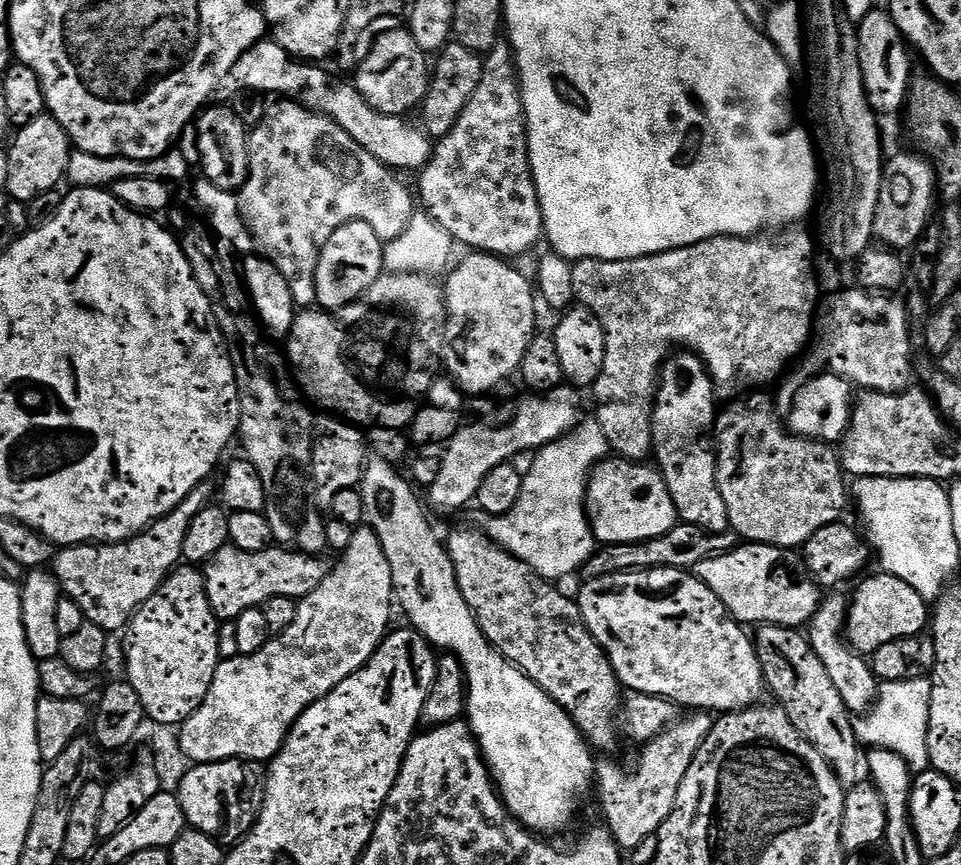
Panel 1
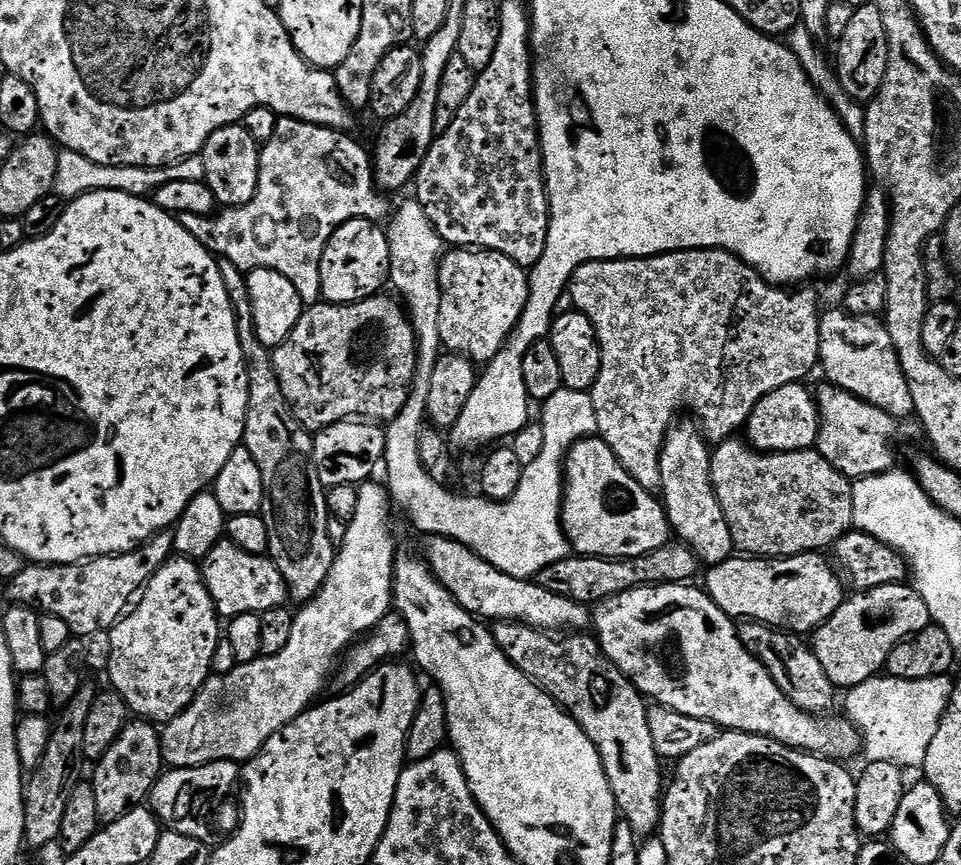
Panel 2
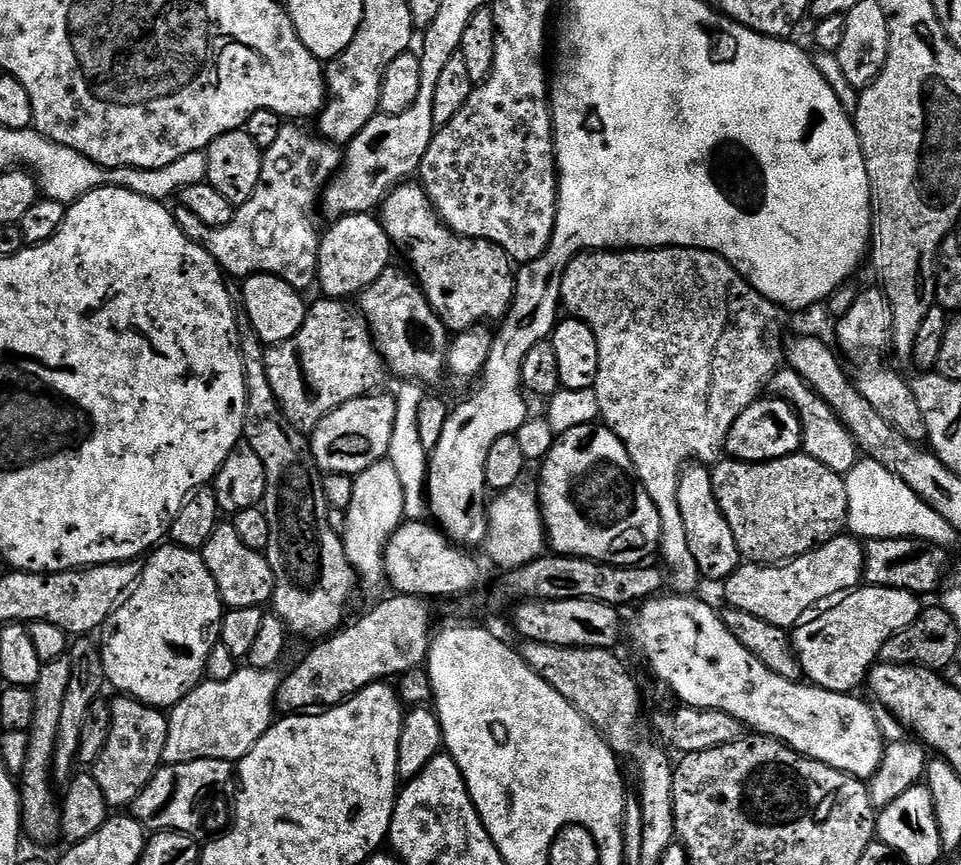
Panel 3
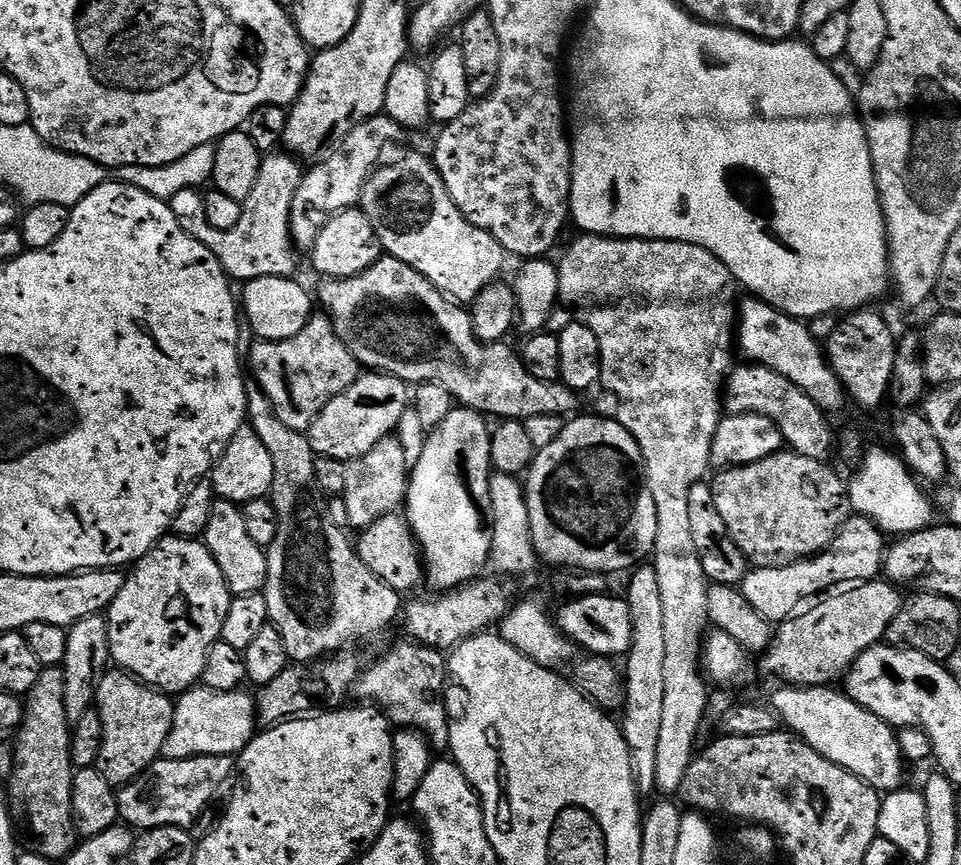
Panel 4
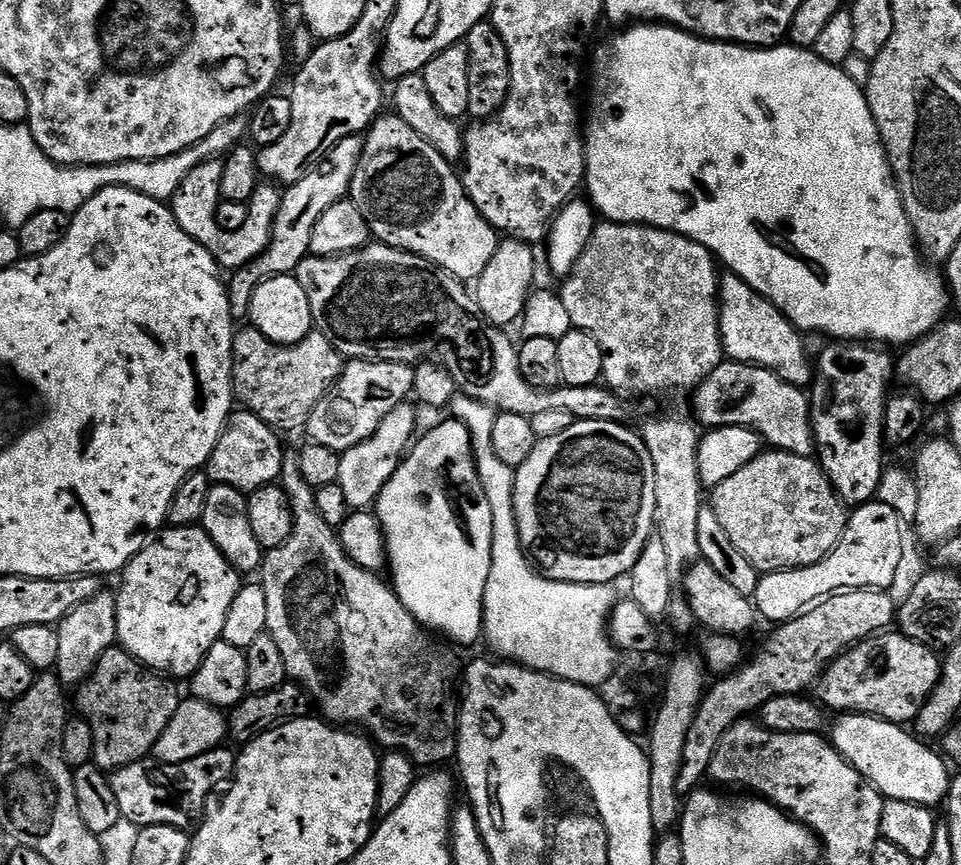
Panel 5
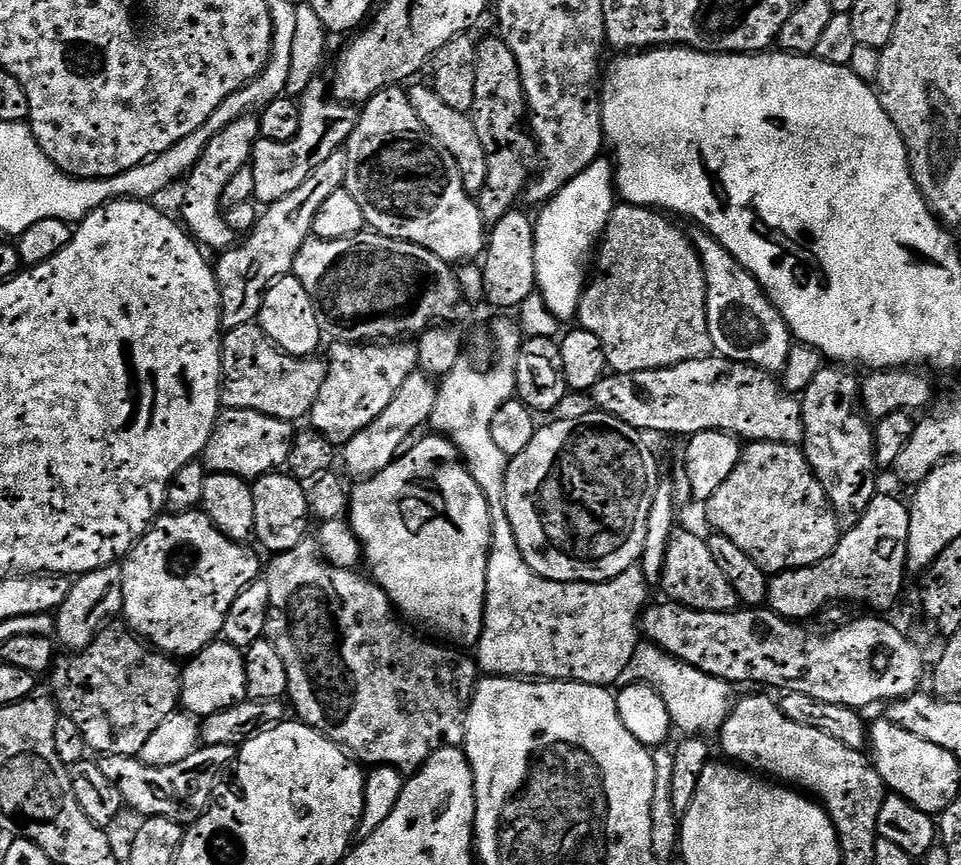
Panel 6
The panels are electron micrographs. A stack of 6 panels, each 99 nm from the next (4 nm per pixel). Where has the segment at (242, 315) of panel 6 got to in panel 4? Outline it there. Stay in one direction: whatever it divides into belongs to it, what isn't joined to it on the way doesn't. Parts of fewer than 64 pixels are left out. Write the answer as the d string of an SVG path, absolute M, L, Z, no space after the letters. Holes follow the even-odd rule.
M383 114L374 116L350 130L348 137L335 151L313 163L305 171L304 179L298 186L298 194L294 194L294 206L290 214L292 243L301 253L311 253L320 227L328 221L329 216L359 205L362 190L381 163L380 155L383 154L388 140L396 140L399 136L402 136L402 130L390 117Z

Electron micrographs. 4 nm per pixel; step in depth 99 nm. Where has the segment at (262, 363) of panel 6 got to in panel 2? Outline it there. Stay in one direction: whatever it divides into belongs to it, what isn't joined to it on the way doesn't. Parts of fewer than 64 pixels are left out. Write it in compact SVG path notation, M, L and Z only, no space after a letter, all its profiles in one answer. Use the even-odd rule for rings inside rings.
M377 294L357 304L321 302L305 307L298 326L290 330L290 338L274 349L276 377L297 417L324 416L328 412L327 423L339 424L349 418L393 418L406 406L416 373L416 332L401 301L384 295ZM327 388L328 400L323 396Z

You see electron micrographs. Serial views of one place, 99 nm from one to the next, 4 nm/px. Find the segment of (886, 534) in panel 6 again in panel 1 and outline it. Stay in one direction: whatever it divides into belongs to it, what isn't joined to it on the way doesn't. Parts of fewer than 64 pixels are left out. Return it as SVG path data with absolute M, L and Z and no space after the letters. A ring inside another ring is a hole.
M740 546L729 556L709 558L702 565L702 579L727 615L737 624L776 625L800 630L816 619L821 607L821 589L807 571L791 568L779 560L777 549L767 546Z

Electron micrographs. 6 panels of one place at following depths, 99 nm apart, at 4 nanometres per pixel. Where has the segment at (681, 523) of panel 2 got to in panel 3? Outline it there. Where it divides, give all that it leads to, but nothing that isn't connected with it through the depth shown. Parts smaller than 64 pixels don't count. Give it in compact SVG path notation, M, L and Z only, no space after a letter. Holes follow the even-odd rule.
M692 462L681 472L678 482L678 510L682 514L682 527L686 529L690 554L694 554L694 562L698 562L701 577L705 581L727 580L728 576L740 567L742 557L738 550L738 542L734 542L734 533L730 531L730 522L726 522L718 506L712 473L705 465Z

